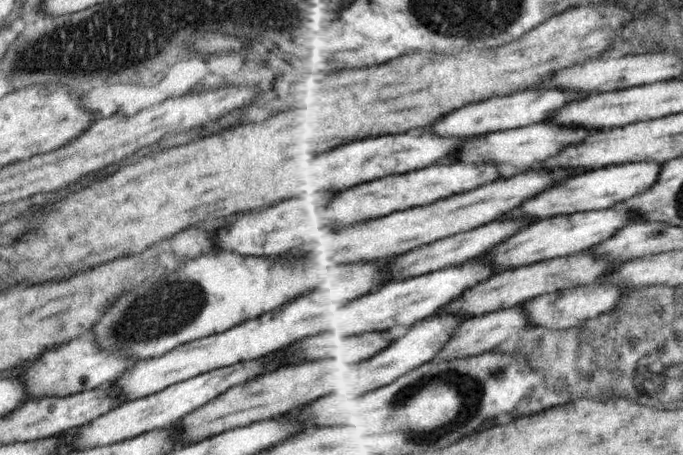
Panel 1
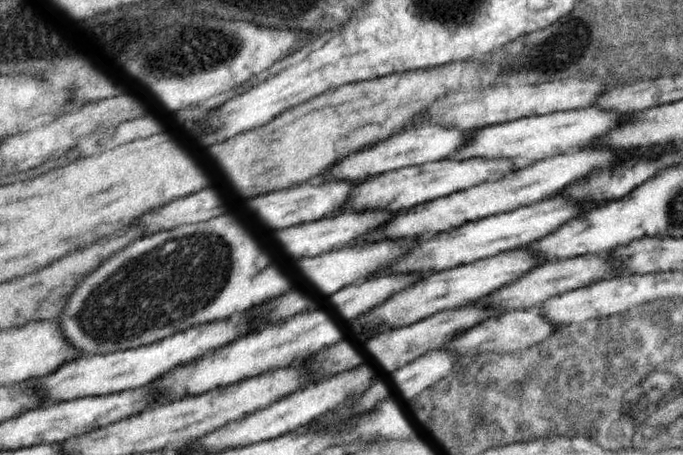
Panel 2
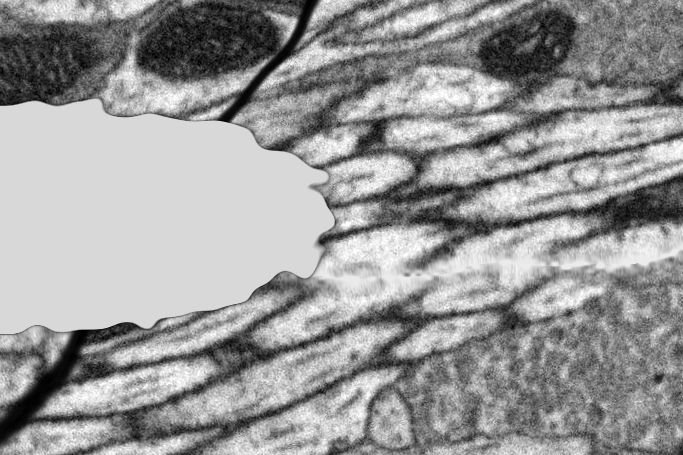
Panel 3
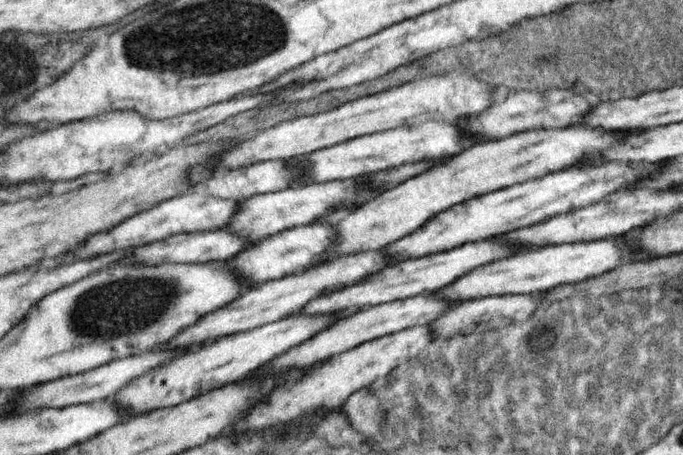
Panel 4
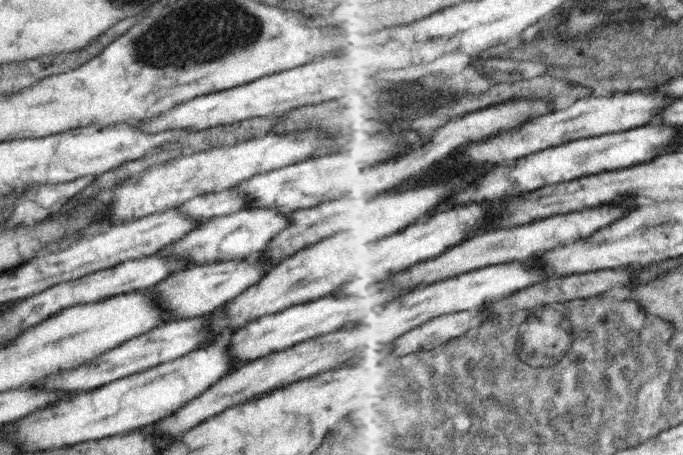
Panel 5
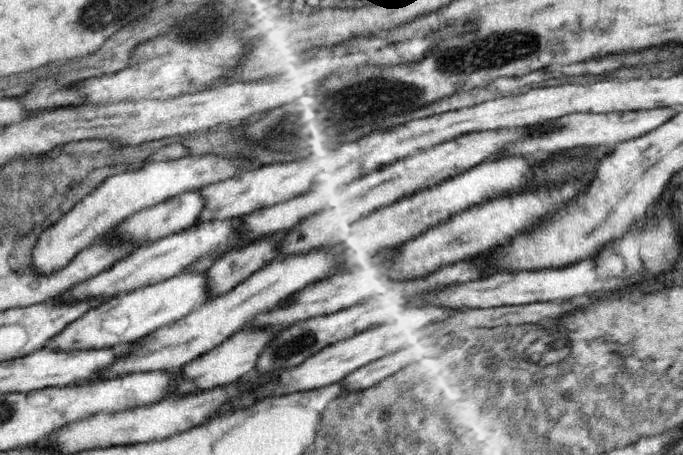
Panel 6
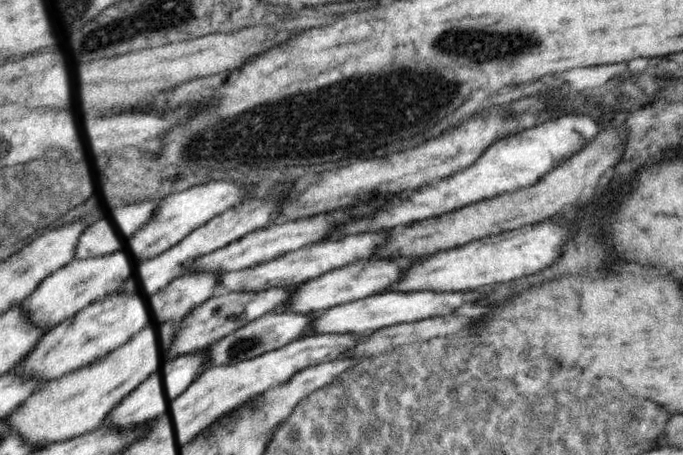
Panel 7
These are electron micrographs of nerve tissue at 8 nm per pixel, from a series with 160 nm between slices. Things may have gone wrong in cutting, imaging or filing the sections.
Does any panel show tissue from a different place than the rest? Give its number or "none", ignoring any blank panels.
none

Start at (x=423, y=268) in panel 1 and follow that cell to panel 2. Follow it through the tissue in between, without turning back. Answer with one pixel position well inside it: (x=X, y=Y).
(x=352, y=301)

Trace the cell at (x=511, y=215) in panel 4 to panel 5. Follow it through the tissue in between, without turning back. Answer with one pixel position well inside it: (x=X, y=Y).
(x=421, y=241)

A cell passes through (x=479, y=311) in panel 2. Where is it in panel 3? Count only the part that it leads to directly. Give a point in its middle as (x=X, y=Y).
(x=272, y=384)

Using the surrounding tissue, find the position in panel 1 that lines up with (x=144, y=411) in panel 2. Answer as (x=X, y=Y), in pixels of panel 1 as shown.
(x=136, y=430)

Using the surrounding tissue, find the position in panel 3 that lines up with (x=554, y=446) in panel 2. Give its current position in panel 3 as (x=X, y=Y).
(x=572, y=429)

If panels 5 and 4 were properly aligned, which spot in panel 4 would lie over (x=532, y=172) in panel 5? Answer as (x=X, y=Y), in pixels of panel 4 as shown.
(x=532, y=175)

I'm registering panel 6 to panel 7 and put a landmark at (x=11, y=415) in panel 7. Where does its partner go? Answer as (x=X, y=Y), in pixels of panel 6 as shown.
(x=5, y=390)

